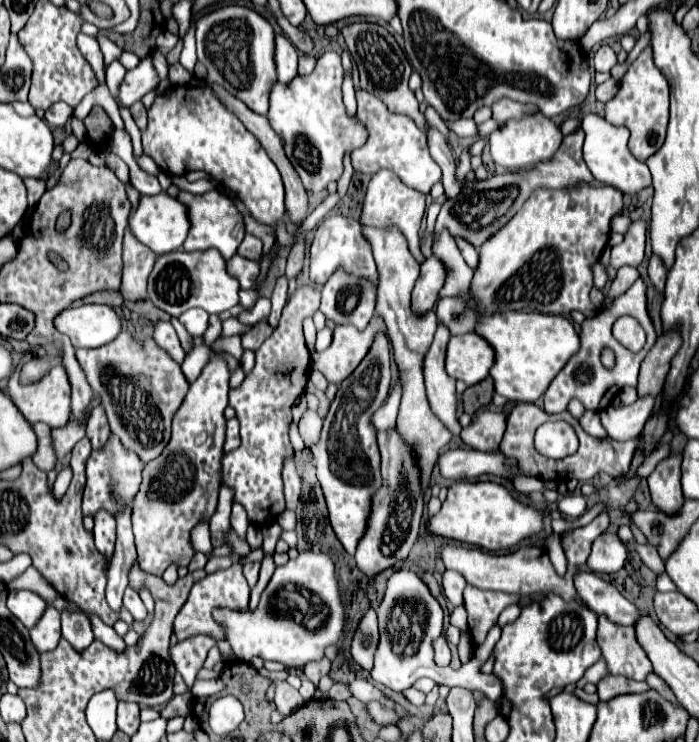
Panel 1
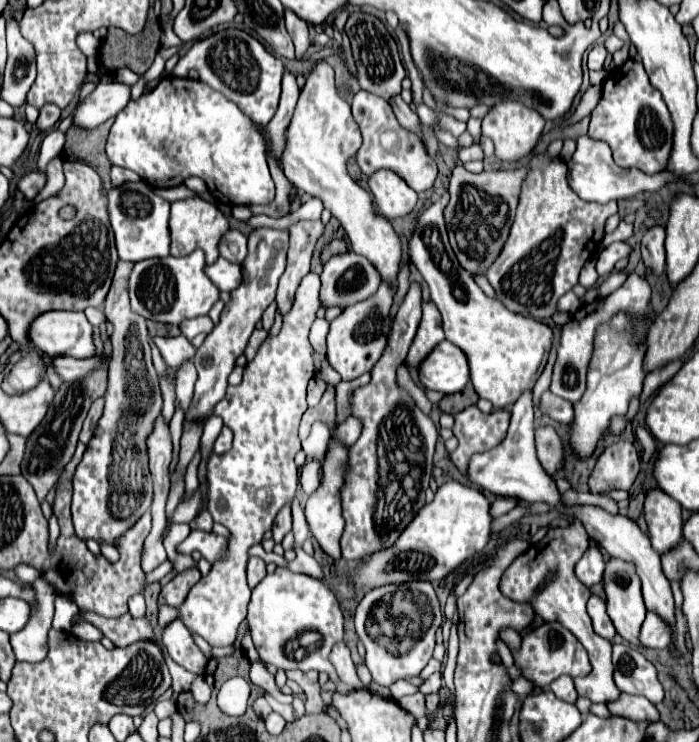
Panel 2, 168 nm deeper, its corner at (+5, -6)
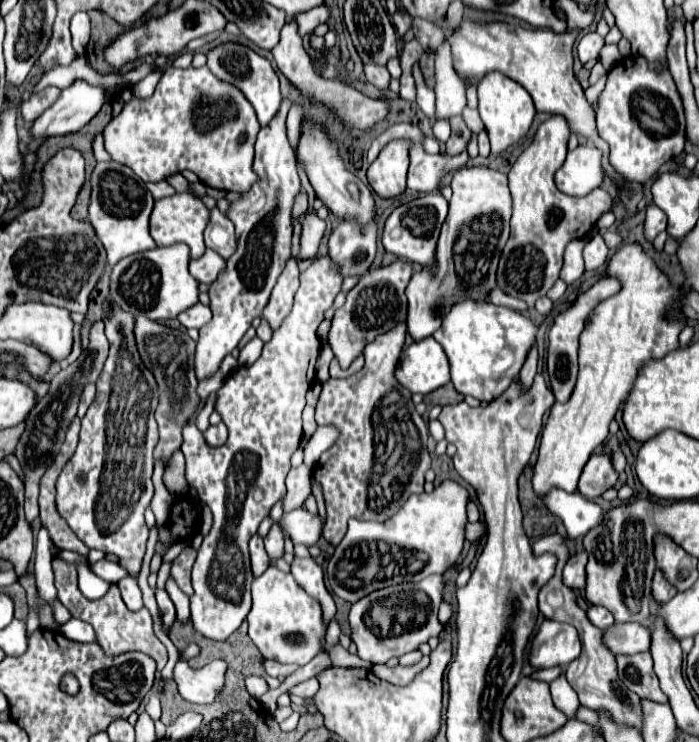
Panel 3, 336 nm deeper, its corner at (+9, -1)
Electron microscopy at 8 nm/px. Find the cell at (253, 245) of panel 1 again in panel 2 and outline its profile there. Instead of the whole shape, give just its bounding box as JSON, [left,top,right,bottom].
[218,229,246,263]

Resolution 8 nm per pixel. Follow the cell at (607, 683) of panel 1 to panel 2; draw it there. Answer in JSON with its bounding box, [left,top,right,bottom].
[608,693,660,721]

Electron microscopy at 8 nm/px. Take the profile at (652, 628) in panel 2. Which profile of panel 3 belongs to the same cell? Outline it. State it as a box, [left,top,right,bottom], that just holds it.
[604,622,650,654]

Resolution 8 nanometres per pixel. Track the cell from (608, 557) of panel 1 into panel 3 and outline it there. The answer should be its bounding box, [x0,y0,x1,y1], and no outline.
[564,552,586,590]

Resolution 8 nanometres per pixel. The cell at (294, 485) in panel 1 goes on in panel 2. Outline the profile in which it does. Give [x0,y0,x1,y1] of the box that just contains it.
[272,505,292,543]

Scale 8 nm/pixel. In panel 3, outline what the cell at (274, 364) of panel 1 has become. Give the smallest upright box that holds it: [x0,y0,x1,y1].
[182,256,342,640]

